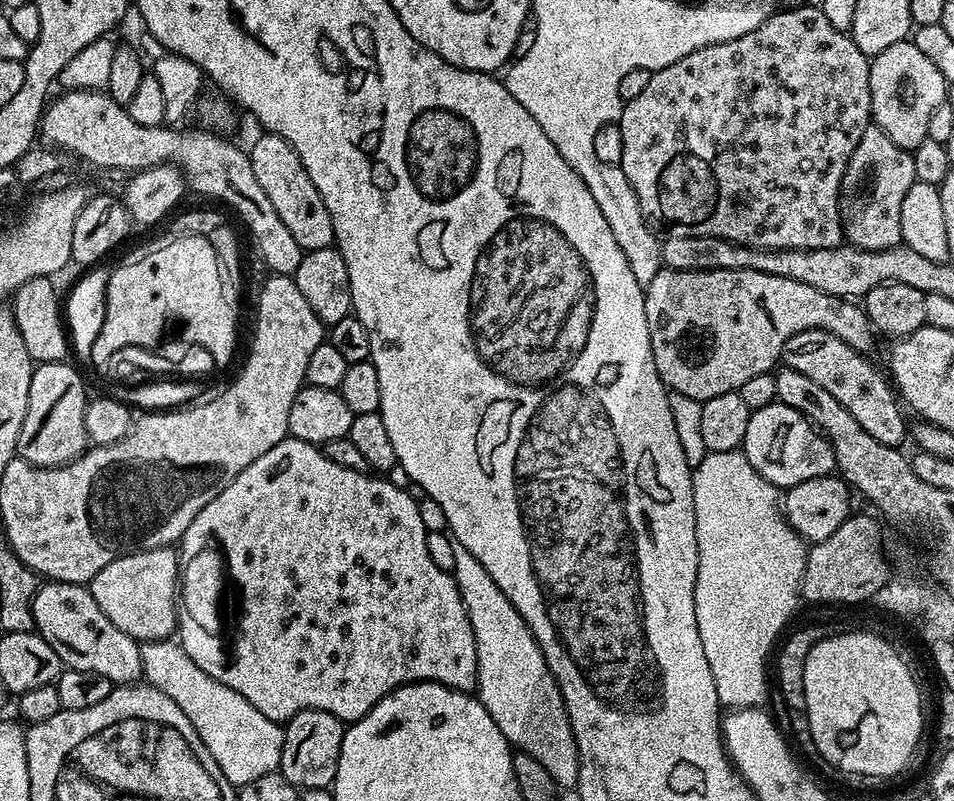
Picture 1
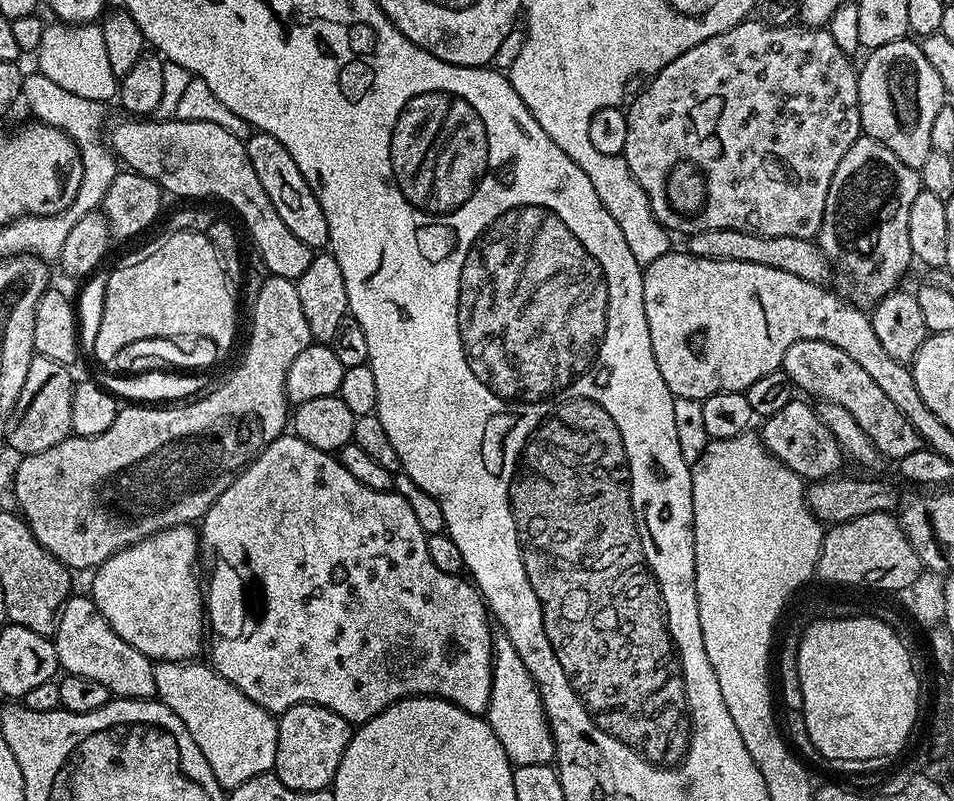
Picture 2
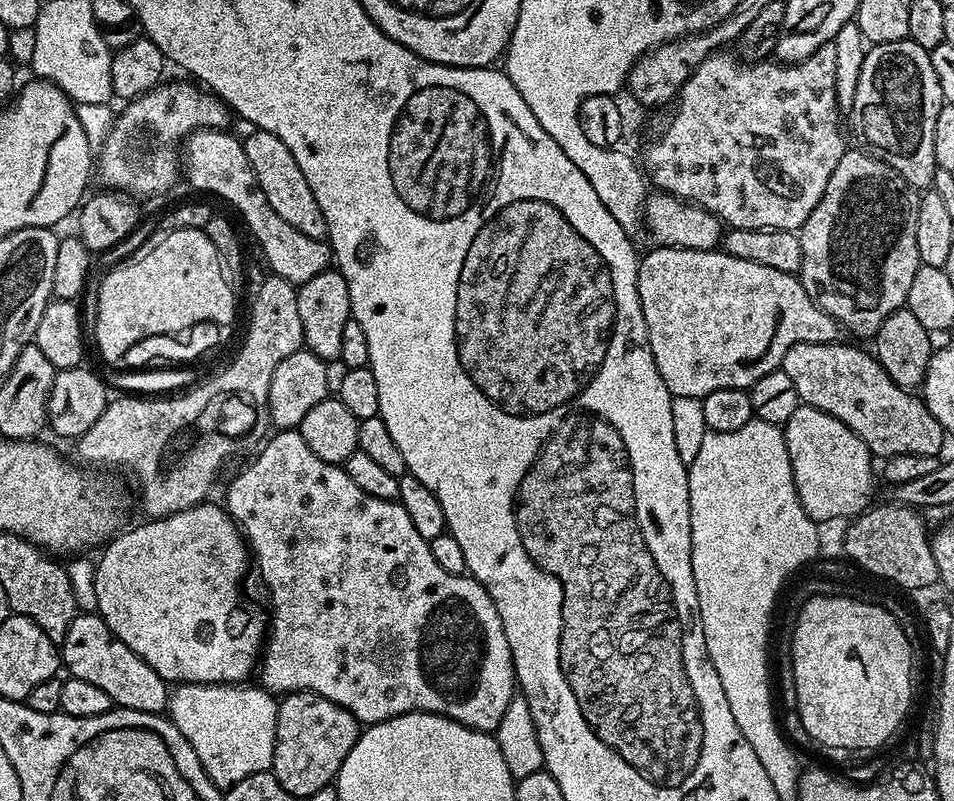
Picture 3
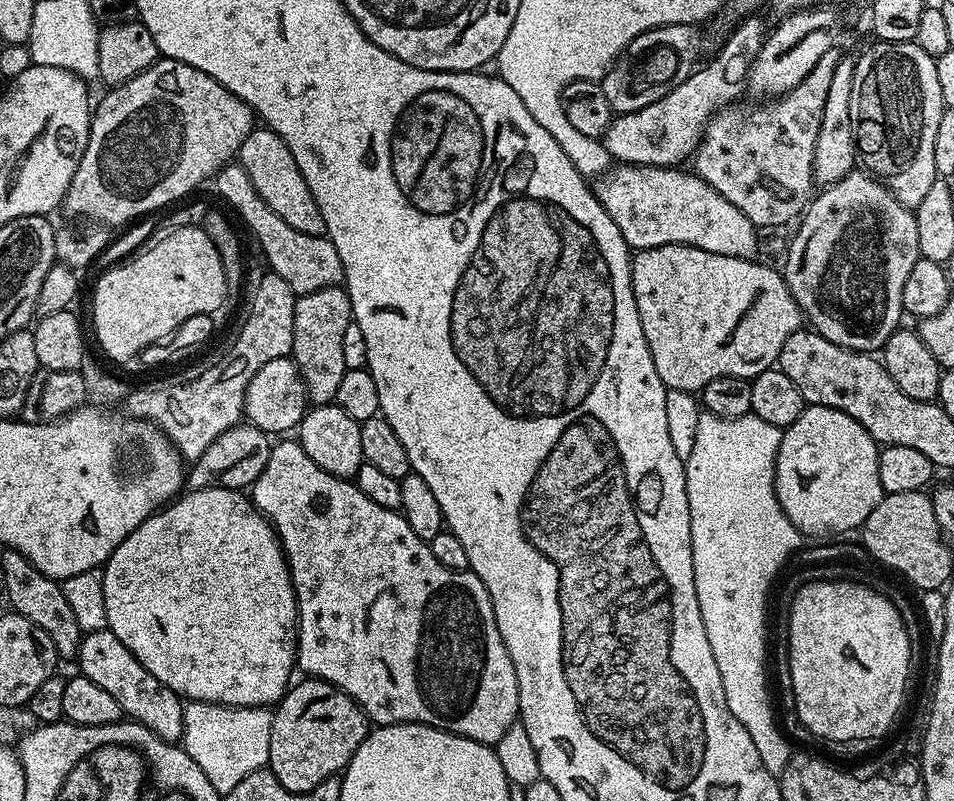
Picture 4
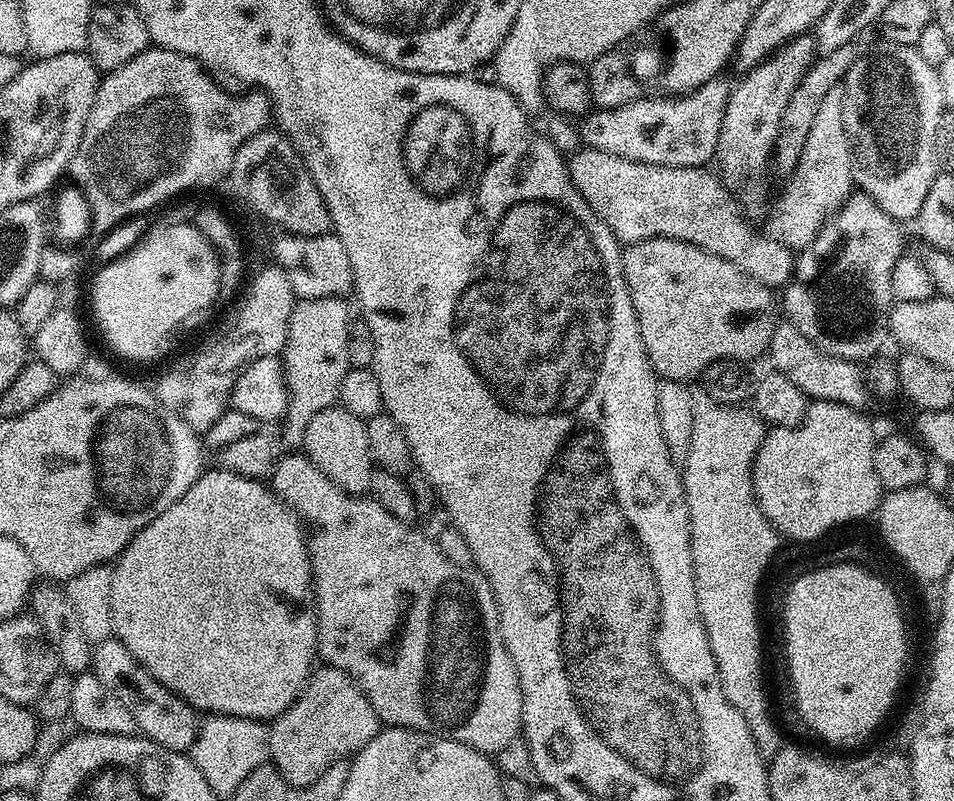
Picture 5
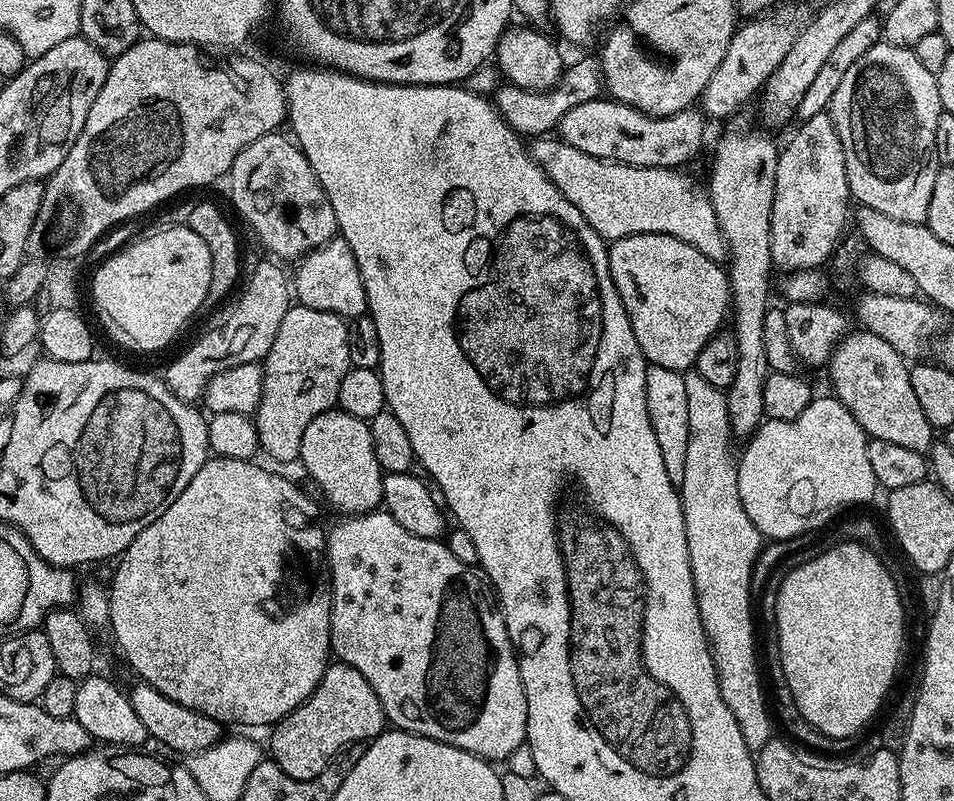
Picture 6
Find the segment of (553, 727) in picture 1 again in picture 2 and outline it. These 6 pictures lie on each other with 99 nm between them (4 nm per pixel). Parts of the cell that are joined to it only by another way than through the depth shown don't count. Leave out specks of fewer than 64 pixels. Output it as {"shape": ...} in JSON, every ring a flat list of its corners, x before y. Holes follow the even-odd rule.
{"shape":[[503,634,497,635,494,640,492,685,486,719,490,730,494,730,494,738,498,738,512,765,538,766,552,764,555,761,556,743,538,686,530,670,526,670,526,662,522,662,518,650]]}

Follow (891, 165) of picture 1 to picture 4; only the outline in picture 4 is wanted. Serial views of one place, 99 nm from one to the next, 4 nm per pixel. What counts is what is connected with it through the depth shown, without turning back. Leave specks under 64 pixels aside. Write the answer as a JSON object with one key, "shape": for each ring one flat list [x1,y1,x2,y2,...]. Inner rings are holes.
{"shape":[[853,170,847,176,843,176,838,182,821,187,808,201,802,215,799,217,800,233,788,244,788,257,784,260,782,275,788,283,790,294,798,302,803,319,810,323,811,331,822,334,830,342,834,342,843,348,849,348,855,352,876,354,883,349,885,342,901,327,904,303,902,302,902,290,906,290,906,278,910,278,910,270,914,270,914,262,921,260,920,247,918,246,918,226,916,225,916,213,907,208,898,198,894,198,892,191,885,184,880,183,875,176,864,170]]}

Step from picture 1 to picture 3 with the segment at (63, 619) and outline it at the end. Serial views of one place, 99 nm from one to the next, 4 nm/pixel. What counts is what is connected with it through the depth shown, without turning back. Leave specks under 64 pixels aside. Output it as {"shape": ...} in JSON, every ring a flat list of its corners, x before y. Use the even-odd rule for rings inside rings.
{"shape":[[81,611,74,622,70,622,62,645,62,664,68,676,82,678,82,682,91,682,106,690,115,707,142,710,146,714,163,713,168,707,170,688,166,681,154,674,154,670,150,670,126,642,116,637,95,611]]}

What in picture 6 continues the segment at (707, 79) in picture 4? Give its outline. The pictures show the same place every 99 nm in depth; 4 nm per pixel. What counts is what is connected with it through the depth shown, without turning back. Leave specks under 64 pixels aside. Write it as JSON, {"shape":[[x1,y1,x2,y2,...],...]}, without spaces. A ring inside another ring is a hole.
{"shape":[[601,98,582,102,566,114,558,125,559,139,599,160,613,160,635,168,675,168,684,166,700,152,704,144,703,111,695,107,673,116,648,116,619,100]]}

